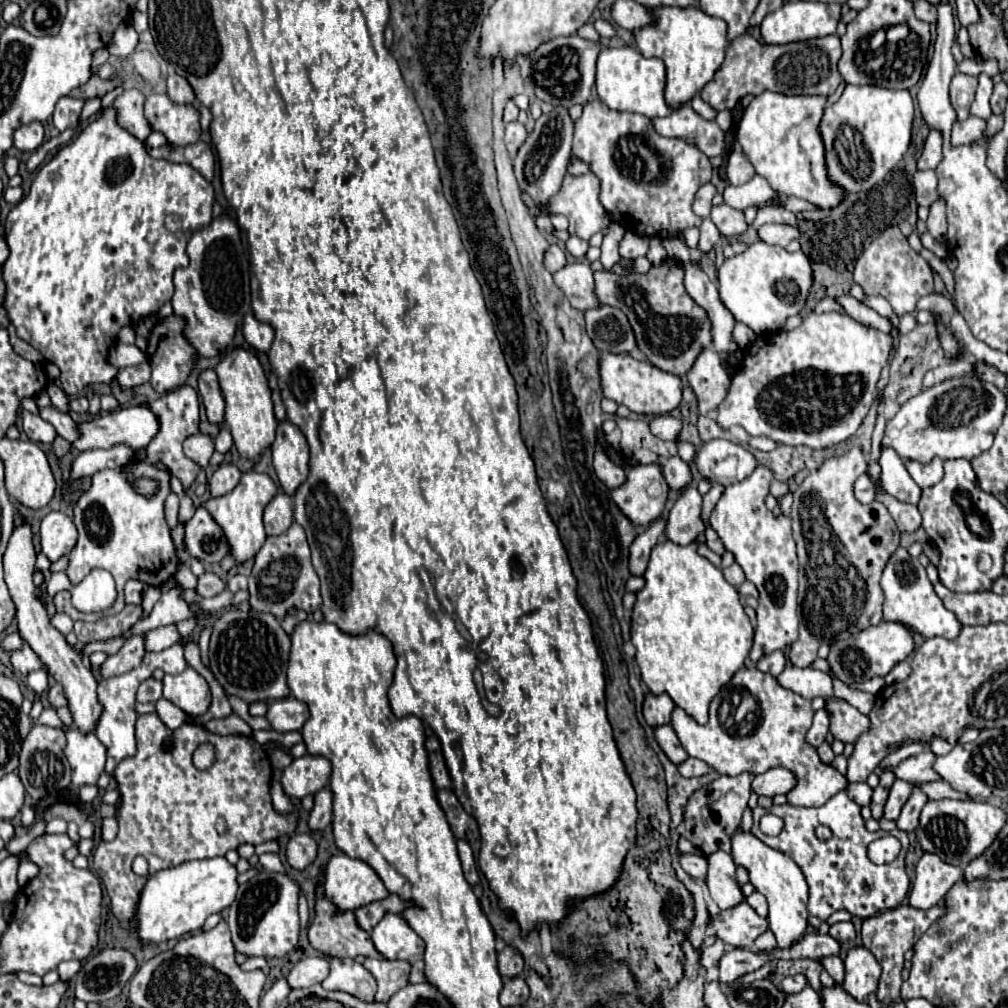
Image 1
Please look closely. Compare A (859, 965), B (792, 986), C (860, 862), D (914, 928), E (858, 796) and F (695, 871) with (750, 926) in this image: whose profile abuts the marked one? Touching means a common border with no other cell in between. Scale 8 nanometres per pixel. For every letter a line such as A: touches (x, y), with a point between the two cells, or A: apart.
A: apart
B: apart
C: apart
D: apart
E: apart
F: apart

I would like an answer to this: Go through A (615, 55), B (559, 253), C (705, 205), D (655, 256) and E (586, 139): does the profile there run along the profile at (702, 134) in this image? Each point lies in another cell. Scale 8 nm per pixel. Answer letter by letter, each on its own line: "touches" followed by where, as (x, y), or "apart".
A: touches (664, 116)
B: apart
C: apart
D: apart
E: touches (678, 137)

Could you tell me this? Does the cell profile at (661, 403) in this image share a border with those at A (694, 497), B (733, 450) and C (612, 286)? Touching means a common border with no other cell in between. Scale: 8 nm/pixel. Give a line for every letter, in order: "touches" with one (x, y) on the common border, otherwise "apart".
A: apart
B: apart
C: touches (659, 368)

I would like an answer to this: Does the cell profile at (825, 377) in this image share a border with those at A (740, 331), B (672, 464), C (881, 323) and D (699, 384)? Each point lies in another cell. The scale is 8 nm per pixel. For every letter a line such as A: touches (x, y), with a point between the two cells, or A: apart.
A: touches (750, 345)
B: apart
C: touches (863, 324)
D: touches (727, 392)

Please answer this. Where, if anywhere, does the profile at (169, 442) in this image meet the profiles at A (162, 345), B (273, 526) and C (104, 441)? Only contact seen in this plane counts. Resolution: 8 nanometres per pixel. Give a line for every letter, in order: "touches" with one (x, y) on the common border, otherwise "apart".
A: touches (170, 391)
B: apart
C: touches (157, 422)

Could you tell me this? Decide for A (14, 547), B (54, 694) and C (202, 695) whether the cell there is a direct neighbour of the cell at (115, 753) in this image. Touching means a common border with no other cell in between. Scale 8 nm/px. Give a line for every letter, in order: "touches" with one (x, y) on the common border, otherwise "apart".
A: touches (101, 705)
B: apart
C: touches (177, 673)

